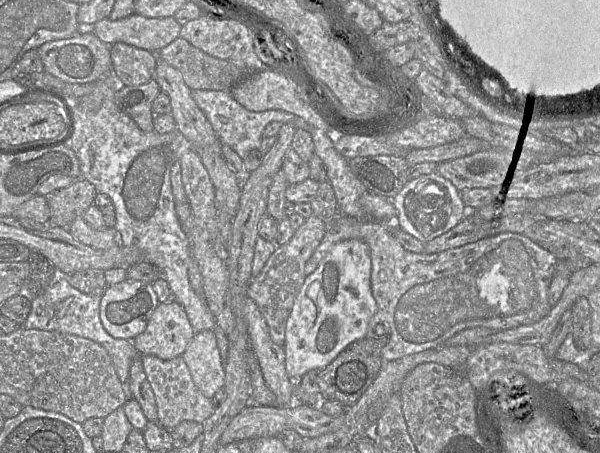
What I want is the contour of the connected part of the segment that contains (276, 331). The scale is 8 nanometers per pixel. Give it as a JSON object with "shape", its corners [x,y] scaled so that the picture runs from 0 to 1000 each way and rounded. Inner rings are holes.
{"shape":[[[520,475],[490,512],[487,525],[472,541],[462,541],[437,598],[420,614],[413,656],[430,675],[458,759],[473,768],[477,713],[492,660],[510,616],[508,585],[535,536],[543,514],[545,490]]]}

